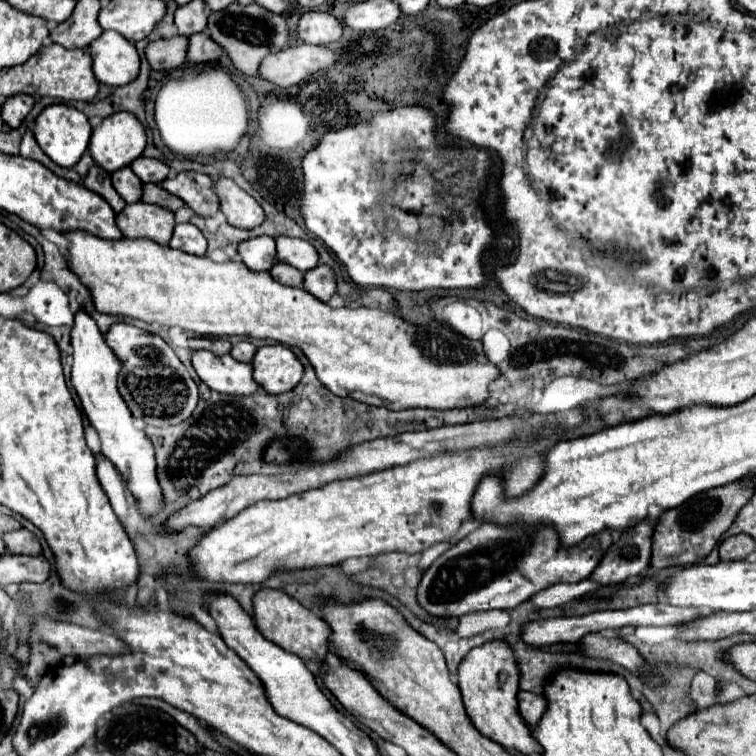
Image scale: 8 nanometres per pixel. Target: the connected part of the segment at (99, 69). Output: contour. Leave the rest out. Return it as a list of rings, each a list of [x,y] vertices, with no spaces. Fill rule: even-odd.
[[[114,30],[104,32],[96,38],[88,52],[92,54],[92,68],[98,82],[108,86],[124,86],[136,80],[140,74],[140,56],[126,38],[120,38]]]

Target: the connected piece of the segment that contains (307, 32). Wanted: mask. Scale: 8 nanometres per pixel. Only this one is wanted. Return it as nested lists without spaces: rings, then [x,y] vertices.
[[[306,12],[298,24],[298,36],[308,44],[330,44],[342,36],[340,20],[330,12]]]

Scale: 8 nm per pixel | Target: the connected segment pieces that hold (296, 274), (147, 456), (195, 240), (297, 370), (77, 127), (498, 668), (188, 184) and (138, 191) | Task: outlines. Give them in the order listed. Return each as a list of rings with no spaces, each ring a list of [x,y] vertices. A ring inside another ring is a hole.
[[[278,262],[272,270],[270,270],[272,278],[276,278],[278,282],[286,284],[286,286],[298,286],[300,288],[300,282],[304,282],[304,272],[296,270],[294,266],[284,266],[282,262]]]
[[[80,308],[74,316],[72,326],[72,348],[74,348],[74,364],[72,364],[72,386],[78,392],[80,404],[84,414],[88,416],[90,424],[100,436],[102,442],[102,454],[120,470],[124,476],[128,490],[138,500],[138,506],[144,516],[154,516],[162,508],[162,492],[156,480],[156,462],[154,462],[154,446],[150,440],[146,440],[146,434],[132,424],[132,414],[126,406],[126,402],[120,398],[116,380],[118,372],[122,368],[122,362],[118,362],[112,354],[112,348],[104,342],[104,336],[100,334],[94,318]]]
[[[186,222],[186,224],[176,224],[172,240],[170,240],[170,248],[176,248],[194,256],[204,256],[208,242],[194,224]]]
[[[284,344],[258,348],[254,360],[254,378],[268,394],[284,394],[294,390],[304,376],[302,362]]]
[[[52,104],[40,112],[34,126],[34,138],[38,140],[40,148],[58,164],[58,166],[74,166],[88,148],[88,140],[92,134],[92,126],[84,112],[68,106],[68,104]]]
[[[490,640],[478,648],[472,648],[458,666],[458,686],[466,706],[466,714],[480,734],[502,744],[504,748],[514,748],[520,754],[542,752],[540,744],[530,736],[530,728],[524,726],[518,714],[518,680],[520,666],[514,658],[514,650],[506,640]]]
[[[196,170],[180,172],[174,178],[166,178],[162,182],[162,188],[182,198],[194,210],[194,214],[202,218],[220,212],[220,200],[216,198],[214,192],[214,180],[206,174],[200,174]]]
[[[126,166],[124,170],[116,170],[112,174],[112,184],[116,188],[116,192],[130,204],[130,202],[138,202],[142,196],[142,182],[140,178],[136,178],[136,174],[132,172],[130,166]]]

